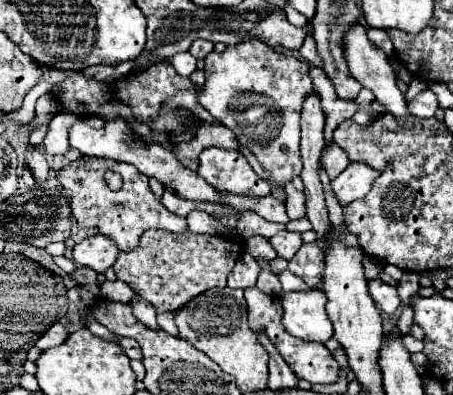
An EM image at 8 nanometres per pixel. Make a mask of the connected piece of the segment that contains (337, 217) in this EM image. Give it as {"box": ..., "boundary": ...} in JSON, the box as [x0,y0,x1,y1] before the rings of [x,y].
{"box":[319,165,343,229],"boundary":[[[323,165],[319,167],[319,175],[321,175],[321,183],[323,183],[323,189],[325,189],[325,199],[327,199],[327,209],[329,209],[329,219],[333,223],[333,227],[339,227],[341,229],[341,223],[343,223],[343,207],[335,205],[335,195],[331,195],[331,179],[327,177]]]}

